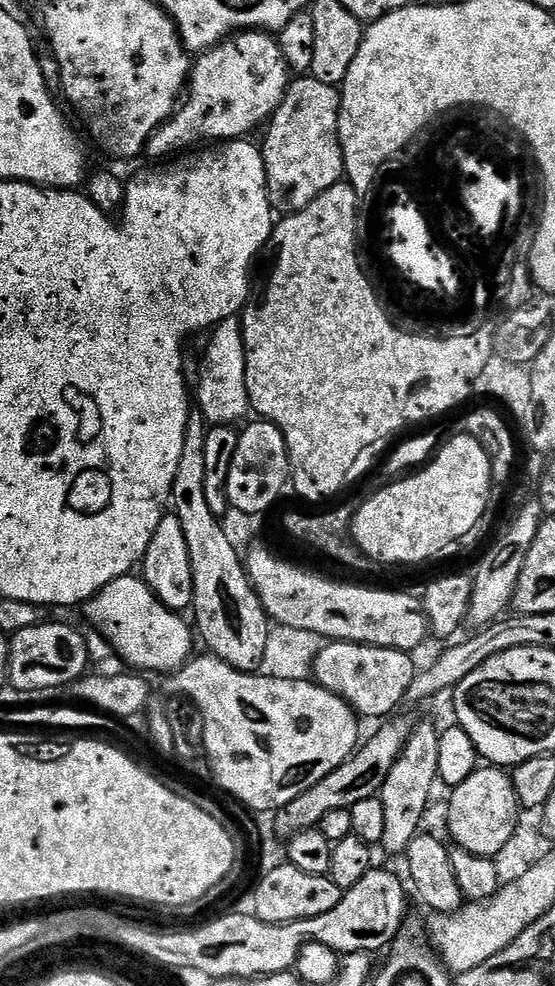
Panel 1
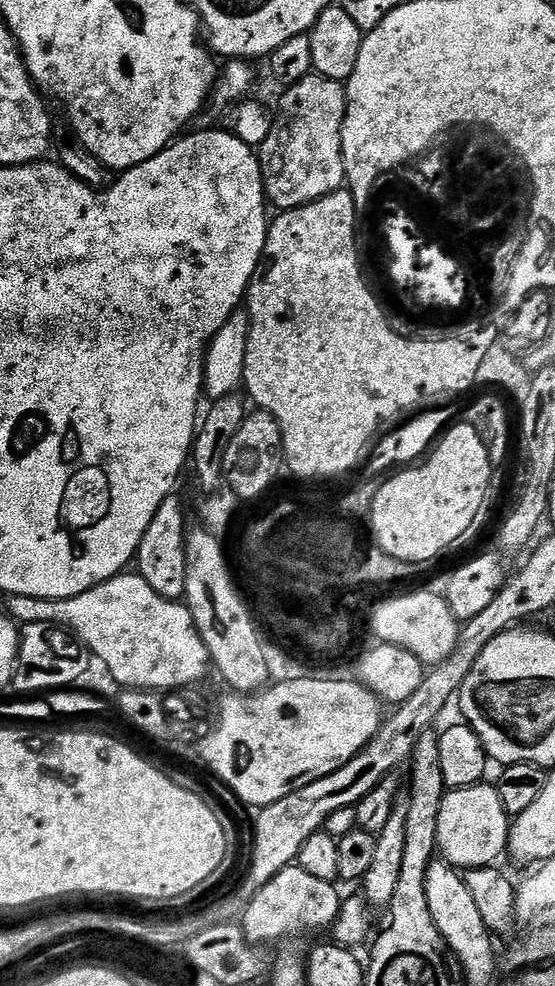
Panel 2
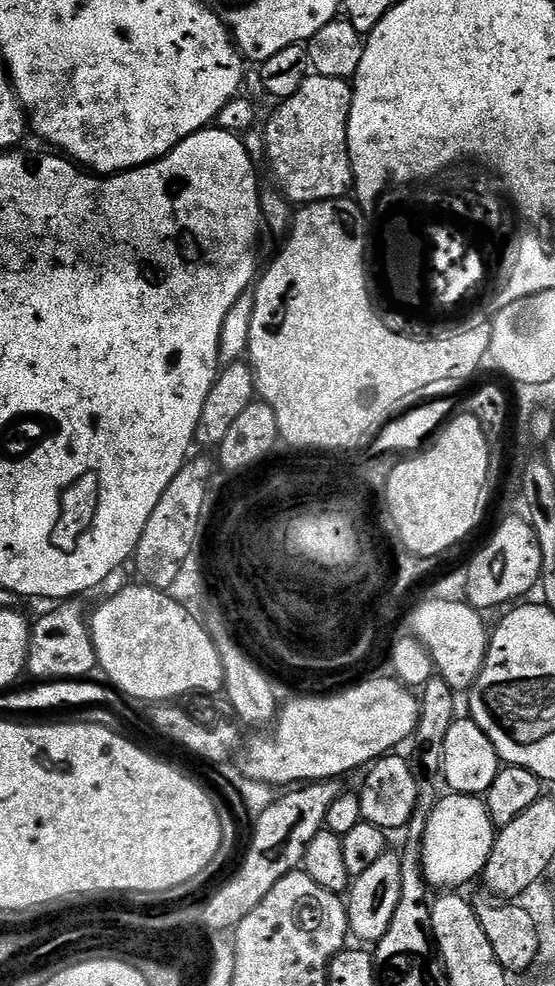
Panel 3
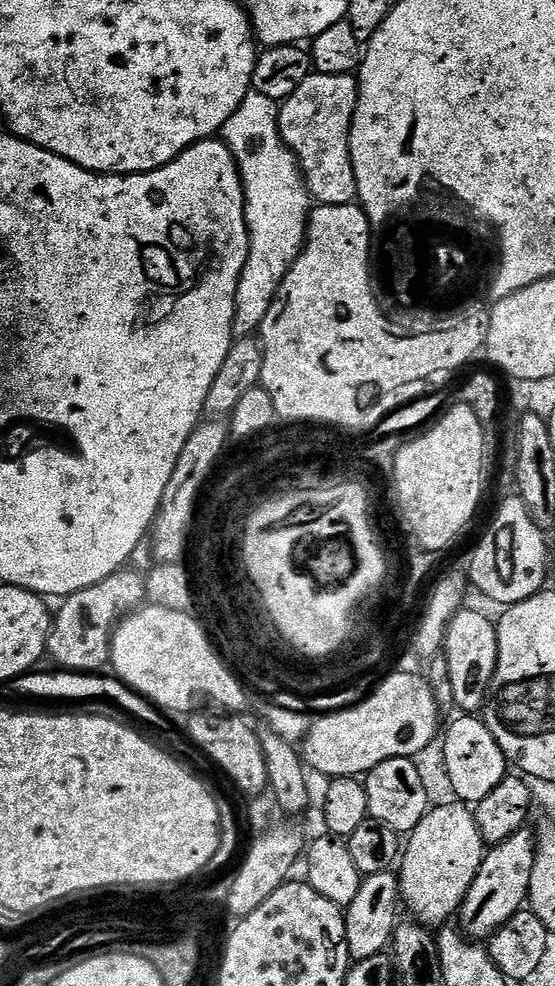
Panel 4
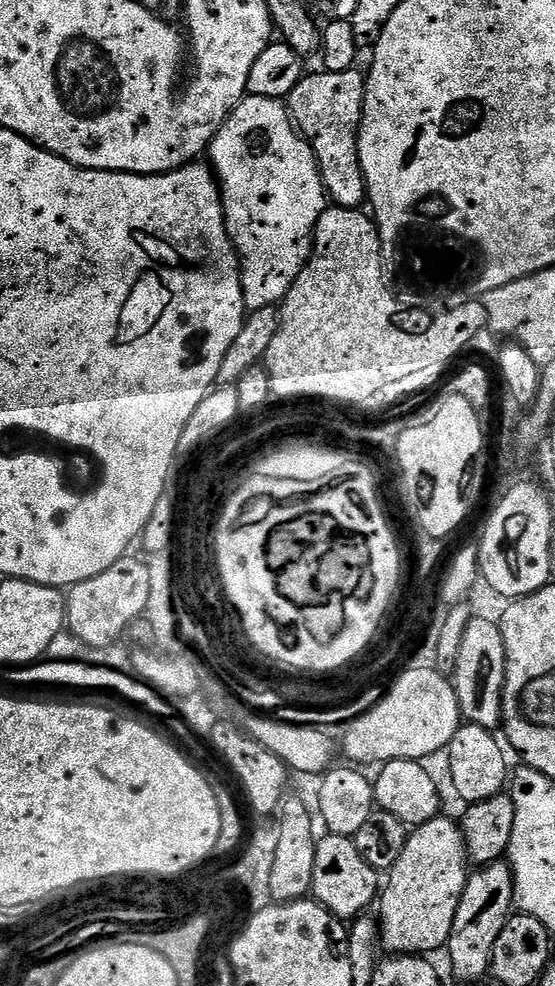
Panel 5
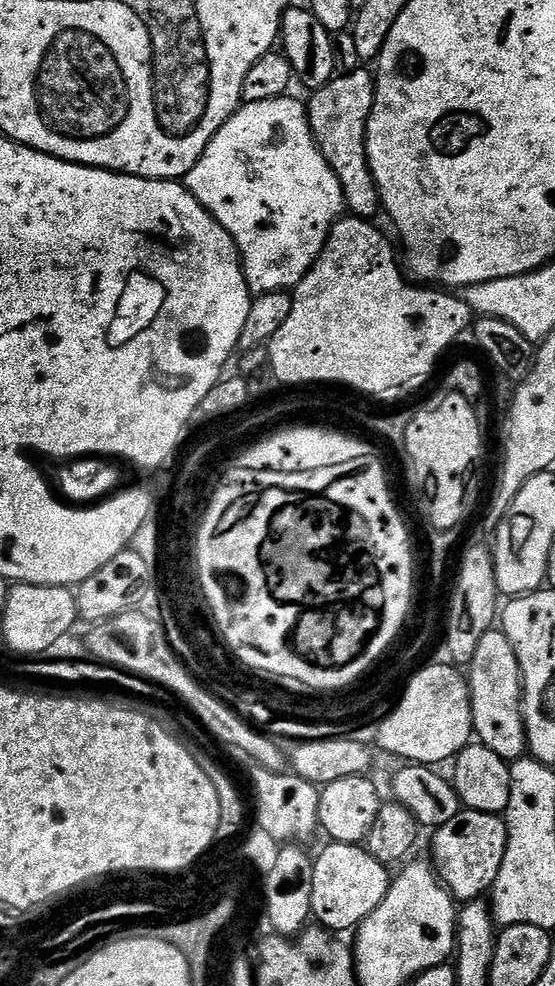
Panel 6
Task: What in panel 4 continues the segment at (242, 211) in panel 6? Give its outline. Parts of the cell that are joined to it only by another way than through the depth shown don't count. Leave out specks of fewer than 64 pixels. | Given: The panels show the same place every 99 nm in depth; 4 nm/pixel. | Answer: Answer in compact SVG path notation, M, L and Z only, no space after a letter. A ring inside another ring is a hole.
M249 91L222 129L222 139L240 171L248 227L248 257L236 287L236 313L232 319L233 333L240 338L251 337L259 329L278 286L292 263L300 257L304 237L308 234L308 185L304 183L300 163L280 136L277 112L277 101Z

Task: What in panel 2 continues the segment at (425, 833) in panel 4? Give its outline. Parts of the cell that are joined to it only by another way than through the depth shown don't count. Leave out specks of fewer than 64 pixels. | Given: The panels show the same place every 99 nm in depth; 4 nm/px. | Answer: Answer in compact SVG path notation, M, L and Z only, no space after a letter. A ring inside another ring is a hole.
M481 782L469 788L453 788L445 791L442 810L438 810L439 855L457 870L487 868L508 851L510 817L502 798L491 783Z

